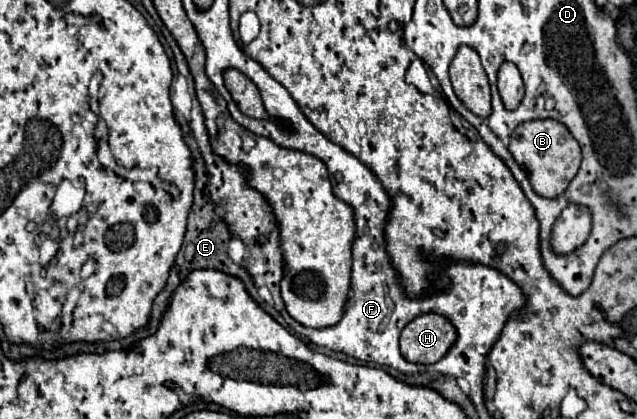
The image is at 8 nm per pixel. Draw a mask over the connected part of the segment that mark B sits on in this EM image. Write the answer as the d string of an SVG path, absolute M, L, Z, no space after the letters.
M552 118L546 120L530 120L520 124L512 134L510 134L510 144L508 144L512 156L516 162L528 172L532 188L546 196L546 198L556 198L560 196L570 180L576 176L580 168L580 144L574 140L570 130Z

